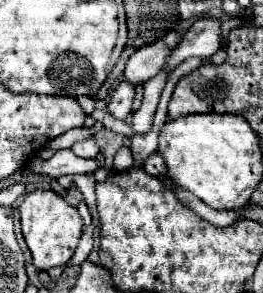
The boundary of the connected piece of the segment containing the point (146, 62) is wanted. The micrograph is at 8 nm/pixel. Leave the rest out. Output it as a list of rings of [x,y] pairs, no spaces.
[[[169,32],[153,44],[135,50],[127,60],[123,80],[131,84],[145,84],[149,78],[159,74],[159,66],[163,66],[163,58],[167,58],[167,50],[171,50],[175,42],[179,42],[179,36]]]

